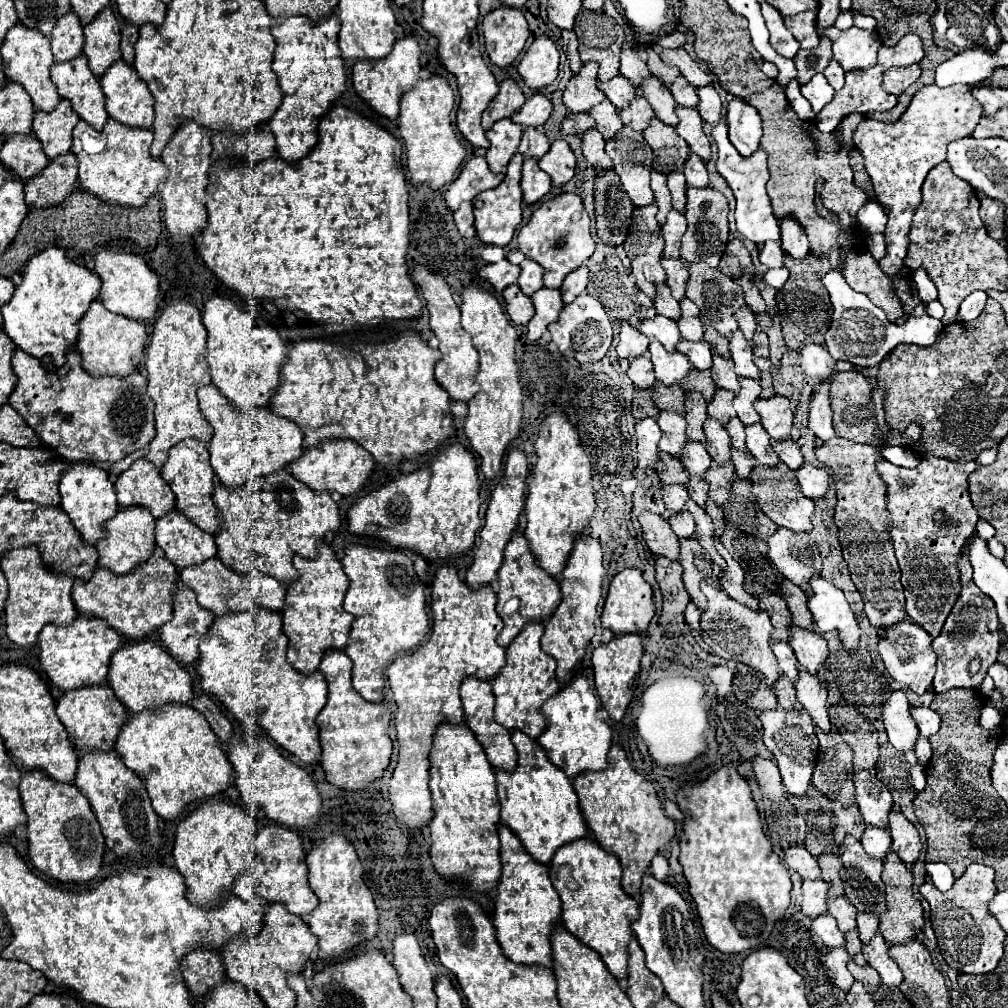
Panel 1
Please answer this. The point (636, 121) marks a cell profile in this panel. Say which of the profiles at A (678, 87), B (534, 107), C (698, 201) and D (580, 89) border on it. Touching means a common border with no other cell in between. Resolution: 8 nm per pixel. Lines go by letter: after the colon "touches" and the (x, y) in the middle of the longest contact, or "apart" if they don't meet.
A: apart
B: apart
C: apart
D: apart

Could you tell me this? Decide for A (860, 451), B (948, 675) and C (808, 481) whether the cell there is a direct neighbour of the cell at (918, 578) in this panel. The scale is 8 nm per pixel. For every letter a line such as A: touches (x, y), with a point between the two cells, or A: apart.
A: touches (890, 535)
B: touches (959, 583)
C: apart

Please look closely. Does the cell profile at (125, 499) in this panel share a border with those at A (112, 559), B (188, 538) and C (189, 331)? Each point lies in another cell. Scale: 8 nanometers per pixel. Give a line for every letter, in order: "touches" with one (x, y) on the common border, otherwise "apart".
A: touches (140, 505)
B: touches (165, 512)
C: touches (151, 462)

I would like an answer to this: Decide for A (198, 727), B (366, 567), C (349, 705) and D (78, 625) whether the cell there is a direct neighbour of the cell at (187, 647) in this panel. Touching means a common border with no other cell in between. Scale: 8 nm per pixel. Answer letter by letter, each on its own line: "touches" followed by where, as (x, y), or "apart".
A: apart
B: apart
C: apart
D: apart

